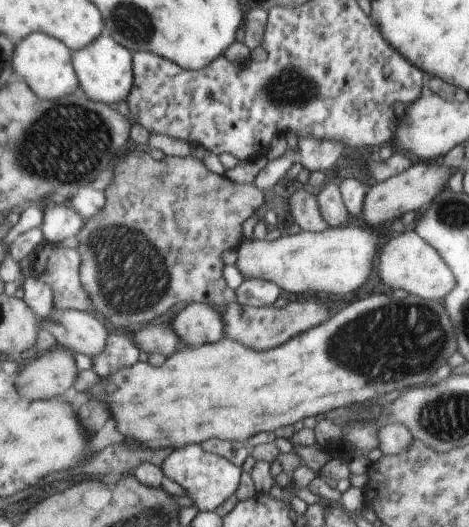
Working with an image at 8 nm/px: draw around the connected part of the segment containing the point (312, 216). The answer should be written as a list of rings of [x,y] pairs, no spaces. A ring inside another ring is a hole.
[[[297,189],[287,200],[290,216],[301,231],[324,232],[329,227],[321,215],[317,197],[305,189]]]

